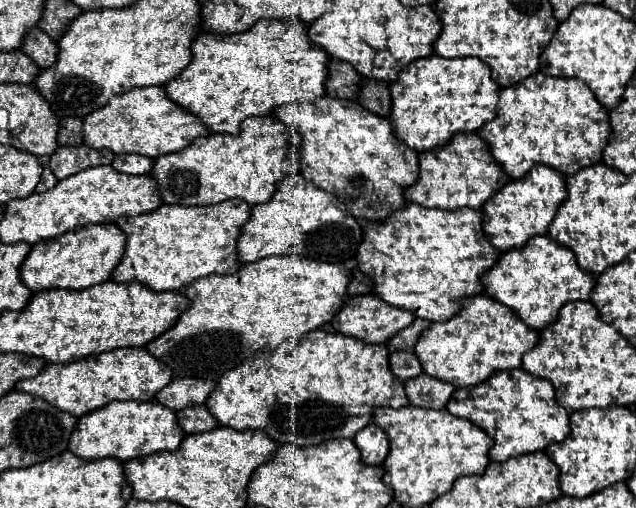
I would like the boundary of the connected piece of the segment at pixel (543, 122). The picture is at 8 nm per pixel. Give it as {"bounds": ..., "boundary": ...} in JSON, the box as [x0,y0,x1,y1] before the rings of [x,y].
{"bounds":[476,73,610,179],"boundary":[[[534,73],[516,85],[500,89],[496,107],[496,117],[476,133],[512,179],[524,177],[538,163],[568,175],[602,159],[602,149],[610,135],[608,111],[578,79]]]}

